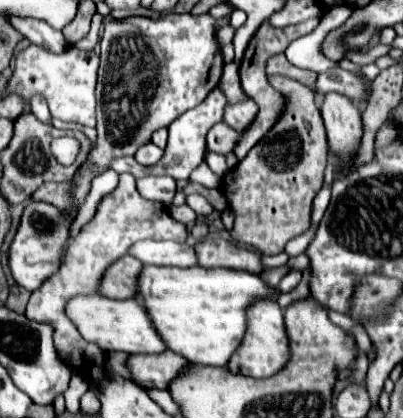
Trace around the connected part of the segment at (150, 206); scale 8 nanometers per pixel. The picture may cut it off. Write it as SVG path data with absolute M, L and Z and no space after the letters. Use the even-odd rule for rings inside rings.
M122 174L116 190L112 190L100 200L94 218L82 228L82 232L70 244L66 252L66 262L62 262L58 274L50 276L38 290L32 292L28 308L26 308L26 318L50 324L54 328L54 346L60 358L71 369L78 369L80 366L86 368L89 372L84 374L86 380L91 384L99 384L104 374L104 350L100 350L96 344L86 342L78 334L76 326L72 326L72 322L64 314L66 302L78 294L96 294L104 270L110 266L110 262L116 262L118 258L122 258L134 242L146 240L146 238L186 242L186 236L188 236L186 226L182 222L176 222L170 216L166 206L162 206L160 202L142 198L136 190L136 178L132 174ZM74 352L78 352L82 360L74 360L72 358Z

